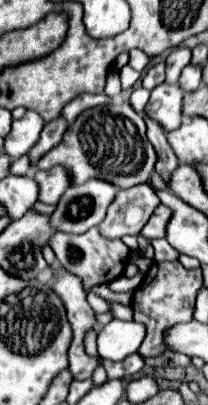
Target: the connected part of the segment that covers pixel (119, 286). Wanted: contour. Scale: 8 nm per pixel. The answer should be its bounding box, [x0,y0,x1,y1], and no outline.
[109,274,143,292]

